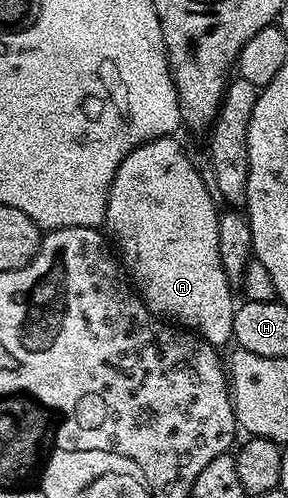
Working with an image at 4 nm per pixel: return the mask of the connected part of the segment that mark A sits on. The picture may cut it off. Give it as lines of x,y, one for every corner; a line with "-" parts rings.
175,136
154,138
151,142
135,146
133,152
121,160
107,193
105,226
109,234
111,229
110,237
113,242
115,237
118,257
134,289
147,305
148,312
160,320
198,334
211,346
223,348
233,338
237,301
231,295
233,284
225,276
225,268
221,268
221,248
217,244
221,210
211,199
213,190
208,179
199,175
198,168
191,163
190,156
183,151
177,139

